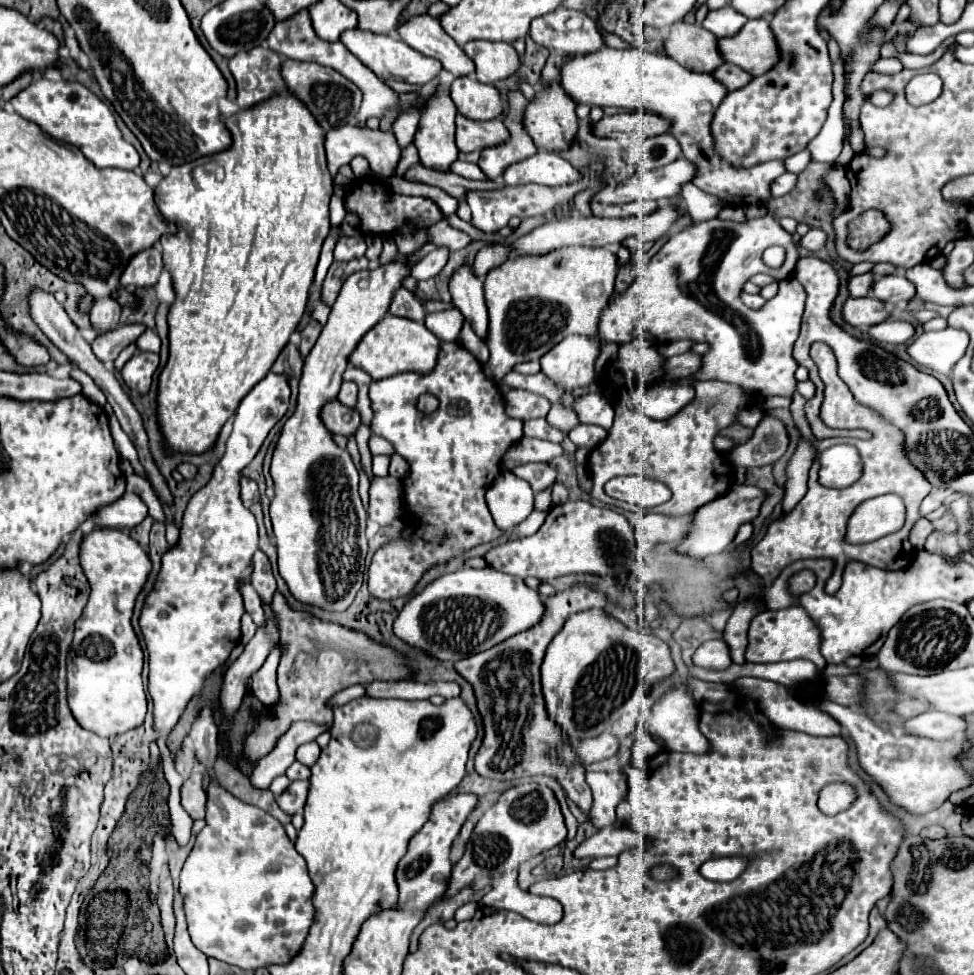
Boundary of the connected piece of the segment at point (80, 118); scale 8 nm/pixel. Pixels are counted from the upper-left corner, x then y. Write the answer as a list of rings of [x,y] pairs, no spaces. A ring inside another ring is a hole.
[[[36,77],[26,89],[22,89],[10,99],[10,105],[24,119],[30,119],[40,125],[40,129],[50,137],[78,147],[84,157],[90,159],[96,167],[118,167],[126,171],[138,169],[138,151],[122,139],[112,111],[82,83],[64,79],[46,81],[42,77]]]

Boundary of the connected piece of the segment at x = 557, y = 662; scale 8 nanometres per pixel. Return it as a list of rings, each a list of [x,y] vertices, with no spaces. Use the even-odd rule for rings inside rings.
[[[590,609],[570,615],[564,627],[548,645],[542,663],[542,691],[550,719],[554,719],[562,727],[562,731],[566,731],[566,735],[574,735],[576,739],[596,737],[598,733],[604,733],[616,721],[616,717],[622,715],[636,685],[646,677],[646,665],[650,665],[650,673],[654,673],[658,681],[674,669],[668,645],[654,633],[630,629],[618,619],[606,615],[604,609]]]

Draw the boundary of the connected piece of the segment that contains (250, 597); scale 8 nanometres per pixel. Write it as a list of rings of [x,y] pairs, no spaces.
[[[238,583],[238,591],[242,595],[242,601],[244,601],[244,609],[246,613],[252,617],[252,621],[262,627],[262,623],[266,623],[266,615],[262,611],[262,601],[258,597],[258,593],[250,587],[250,583]]]

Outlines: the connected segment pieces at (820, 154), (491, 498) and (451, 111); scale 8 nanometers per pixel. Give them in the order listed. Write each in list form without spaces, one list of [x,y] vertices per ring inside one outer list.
[[[839,55],[837,62],[833,65],[834,80],[832,84],[833,100],[828,109],[826,123],[820,129],[820,133],[808,143],[808,149],[812,153],[812,161],[824,161],[824,163],[836,163],[844,139],[844,119],[842,119],[842,103],[844,103],[844,75],[842,58]]]
[[[502,471],[486,491],[486,503],[498,529],[508,531],[534,511],[534,491],[510,471]]]
[[[436,91],[422,113],[418,131],[414,135],[420,163],[426,169],[448,173],[450,163],[458,159],[458,147],[454,143],[454,117],[456,107],[450,99],[450,93]]]

